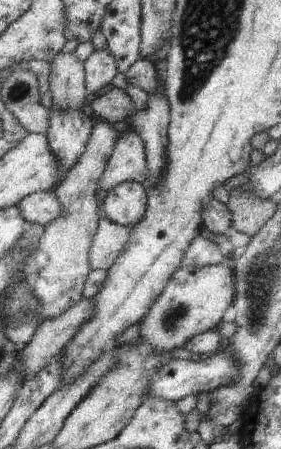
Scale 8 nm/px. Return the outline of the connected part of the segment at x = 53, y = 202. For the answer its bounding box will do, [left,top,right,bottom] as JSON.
[17,191,61,225]

